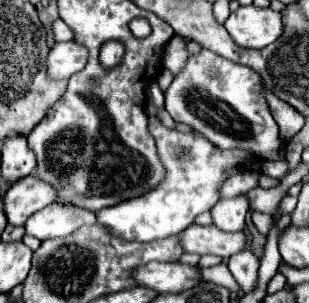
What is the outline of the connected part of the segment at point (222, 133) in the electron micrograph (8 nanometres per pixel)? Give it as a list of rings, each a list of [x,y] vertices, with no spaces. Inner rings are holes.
[[[209,50],[189,56],[185,70],[173,78],[165,92],[165,110],[175,122],[187,124],[221,150],[245,150],[259,160],[283,160],[285,144],[271,116],[263,80],[251,68],[223,60]]]

